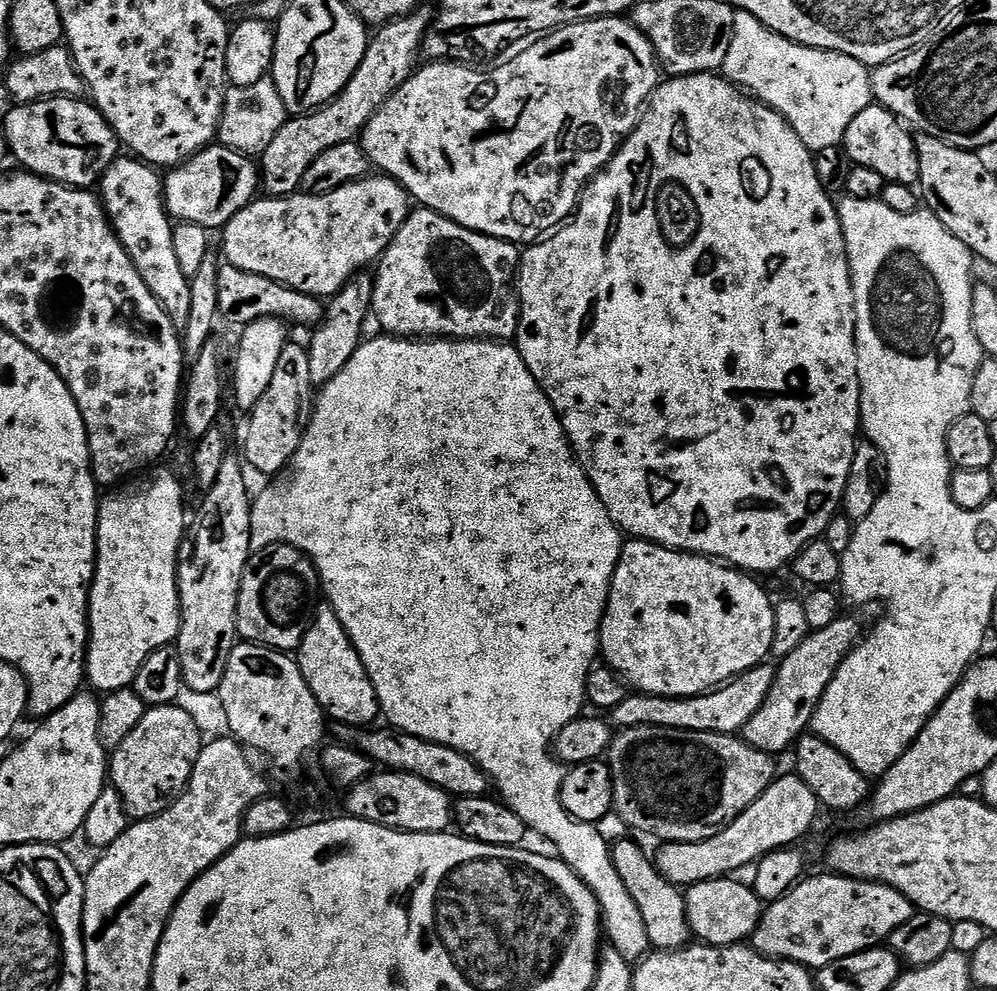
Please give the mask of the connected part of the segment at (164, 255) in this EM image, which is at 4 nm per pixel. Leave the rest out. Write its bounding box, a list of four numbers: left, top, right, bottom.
[98,158,190,330]

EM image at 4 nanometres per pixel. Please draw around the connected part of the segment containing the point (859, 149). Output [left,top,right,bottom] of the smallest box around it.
[842,106,919,184]

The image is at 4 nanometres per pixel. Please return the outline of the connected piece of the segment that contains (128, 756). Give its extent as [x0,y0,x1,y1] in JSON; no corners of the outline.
[110,704,202,821]

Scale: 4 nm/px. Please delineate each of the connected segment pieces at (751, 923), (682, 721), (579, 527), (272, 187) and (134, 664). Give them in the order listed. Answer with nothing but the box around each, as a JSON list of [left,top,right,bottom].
[[684,878,765,948],[610,662,777,736],[252,334,650,962],[258,6,433,198],[84,467,186,694]]

